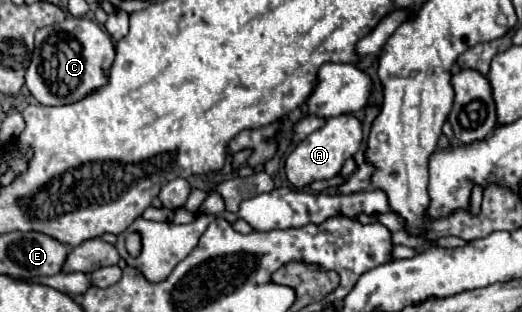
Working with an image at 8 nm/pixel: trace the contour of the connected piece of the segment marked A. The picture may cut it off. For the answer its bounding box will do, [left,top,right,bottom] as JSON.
[286,115,362,189]

